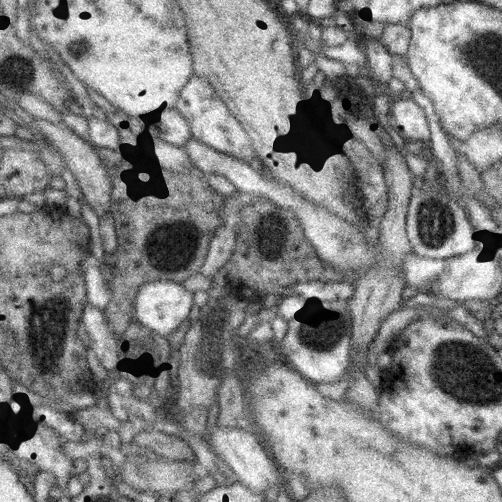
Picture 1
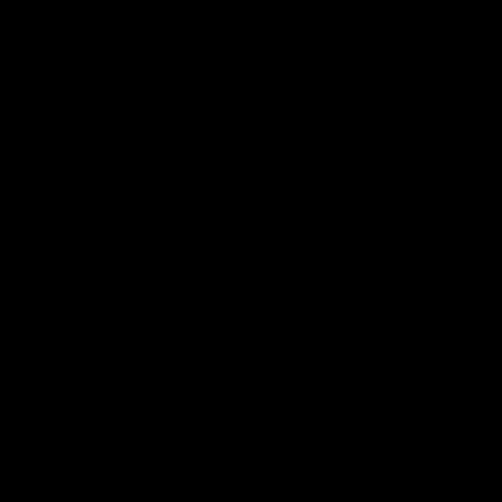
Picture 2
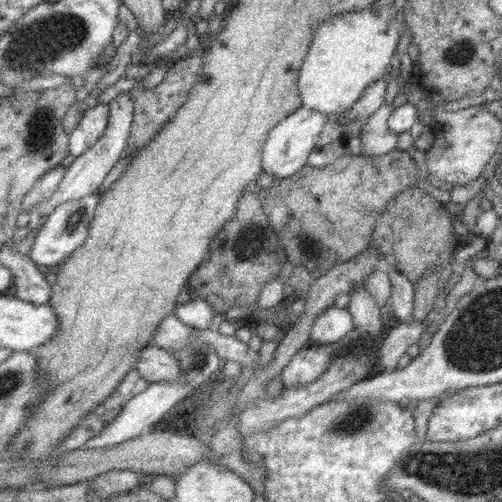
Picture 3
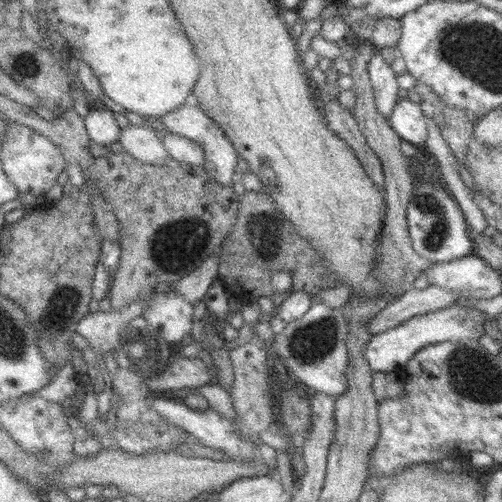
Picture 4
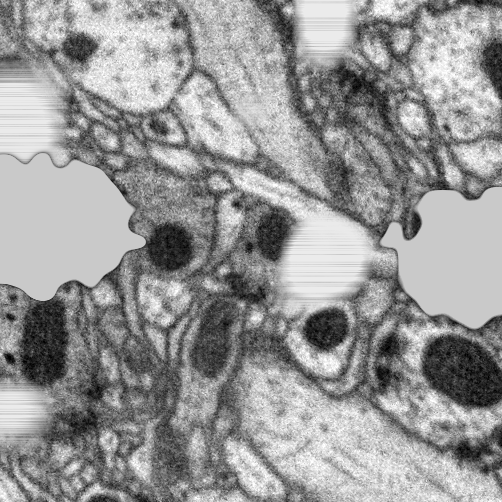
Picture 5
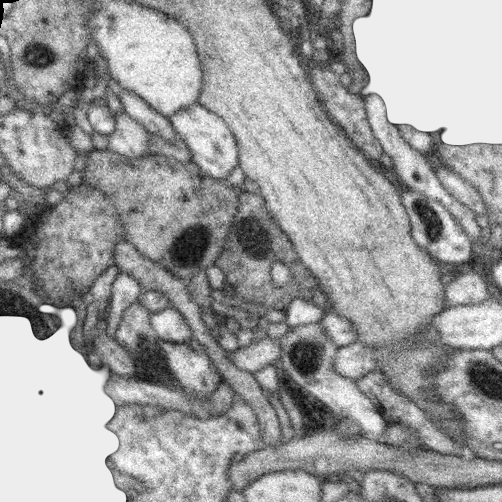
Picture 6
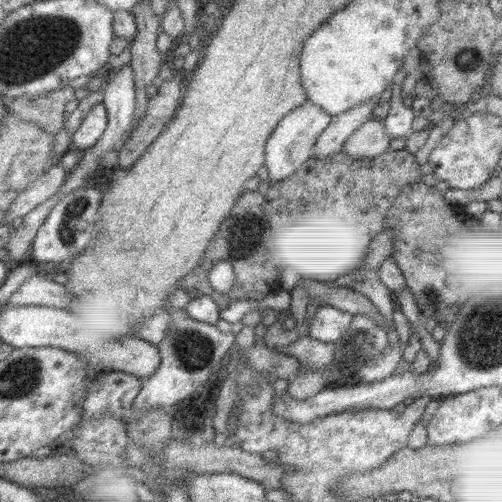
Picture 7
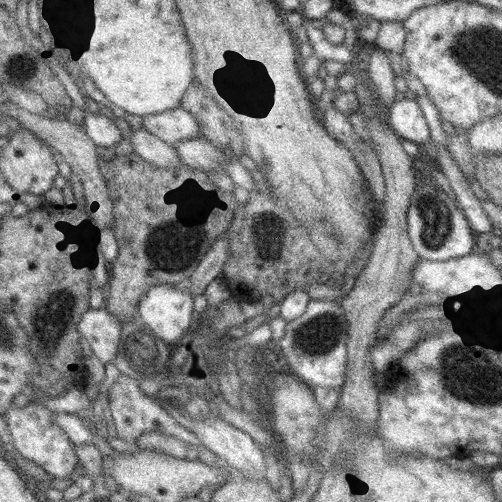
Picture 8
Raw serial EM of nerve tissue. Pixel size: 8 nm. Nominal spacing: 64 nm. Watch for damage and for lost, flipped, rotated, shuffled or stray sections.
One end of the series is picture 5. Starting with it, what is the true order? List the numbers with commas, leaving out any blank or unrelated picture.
5, 1, 8, 4, 7, 6, 3

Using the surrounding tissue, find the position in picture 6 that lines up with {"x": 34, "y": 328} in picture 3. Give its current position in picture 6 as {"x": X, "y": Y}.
{"x": 467, "y": 328}

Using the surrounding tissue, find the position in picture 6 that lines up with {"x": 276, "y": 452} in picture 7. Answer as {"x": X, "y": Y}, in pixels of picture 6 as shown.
{"x": 225, "y": 452}

